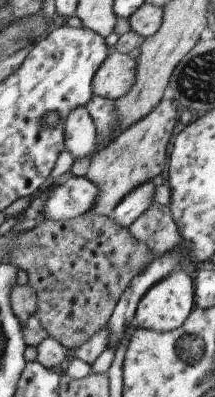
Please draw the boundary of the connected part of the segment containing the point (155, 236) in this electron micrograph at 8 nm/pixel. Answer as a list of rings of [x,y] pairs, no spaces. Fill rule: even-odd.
[[[152,201],[128,228],[137,240],[146,242],[156,257],[166,253],[171,247],[179,247],[178,230],[168,206]]]

